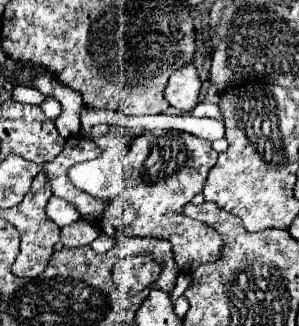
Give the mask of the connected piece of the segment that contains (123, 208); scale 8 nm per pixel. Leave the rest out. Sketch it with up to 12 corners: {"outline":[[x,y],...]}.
{"outline":[[145,131],[101,231],[163,237],[183,271],[223,239],[183,215],[217,161],[209,141]]}

